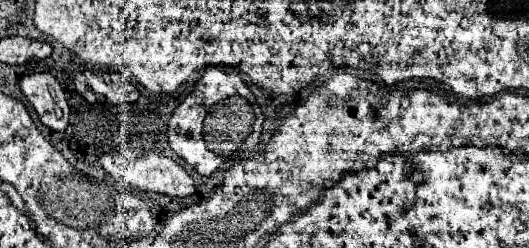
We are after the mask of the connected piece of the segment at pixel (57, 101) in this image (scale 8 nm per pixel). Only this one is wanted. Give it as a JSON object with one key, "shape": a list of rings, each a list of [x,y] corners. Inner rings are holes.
{"shape":[[[30,73],[22,79],[20,87],[46,127],[52,131],[68,127],[70,105],[60,83],[50,73]]]}

